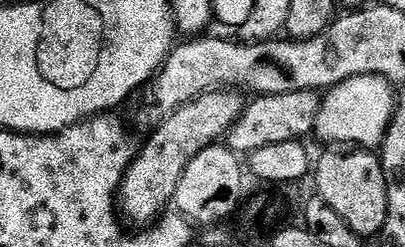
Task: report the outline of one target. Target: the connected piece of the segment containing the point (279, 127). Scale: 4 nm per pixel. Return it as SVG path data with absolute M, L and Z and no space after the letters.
M318 91L290 92L289 94L273 94L272 96L256 95L255 100L246 105L225 137L226 147L236 154L250 154L261 146L272 145L273 142L289 142L310 137L315 130L321 96Z

